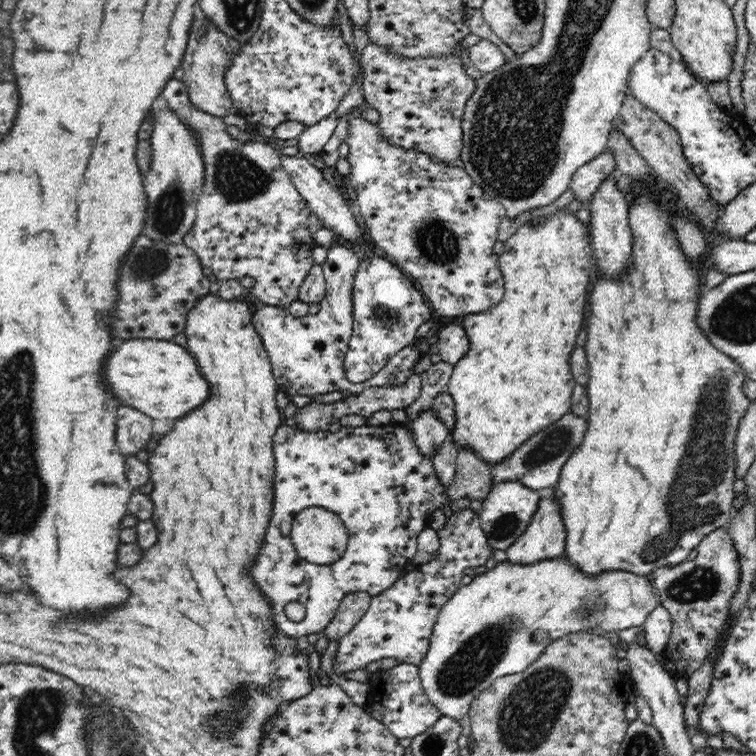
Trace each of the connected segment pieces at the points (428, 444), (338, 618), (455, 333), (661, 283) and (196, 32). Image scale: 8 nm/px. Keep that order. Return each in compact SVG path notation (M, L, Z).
M431 410L420 414L410 426L414 427L413 437L418 451L432 462L438 447L450 438L447 426Z
M348 593L340 603L334 618L322 630L322 636L328 642L339 642L339 640L350 632L355 624L366 614L371 603L368 593Z
M454 324L438 330L437 351L442 362L454 366L470 348L470 341L464 327Z
M641 187L638 189L639 194L634 194L629 205L630 227L634 235L633 265L623 279L612 281L595 277L592 282L594 288L590 288L588 346L585 350L589 370L586 386L589 400L586 416L588 427L580 447L576 448L564 464L556 487L552 489L552 498L560 506L566 531L564 558L592 579L608 572L630 572L646 577L658 568L681 564L693 556L695 548L709 532L727 525L734 512L735 439L741 418L750 406L750 400L742 393L742 383L746 379L742 367L732 357L714 347L696 325L694 318L698 312L698 298L705 287L700 284L700 270L696 268L696 264L686 261L684 253L678 247L676 233L671 226L670 210L662 207L659 202L656 203L650 190Z
M197 11L194 21L192 21L186 50L181 61L184 73L181 80L188 88L192 104L218 118L228 115L228 110L232 108L230 93L226 89L224 70L232 64L235 48L236 45L229 36L226 36L210 19L204 17L204 14Z

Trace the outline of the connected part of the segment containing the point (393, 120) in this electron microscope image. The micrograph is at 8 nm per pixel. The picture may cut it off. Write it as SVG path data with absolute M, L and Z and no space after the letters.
M369 42L361 50L365 104L379 112L381 133L392 144L413 148L445 162L460 159L462 116L466 100L475 92L475 81L466 76L456 52L445 57L402 59Z

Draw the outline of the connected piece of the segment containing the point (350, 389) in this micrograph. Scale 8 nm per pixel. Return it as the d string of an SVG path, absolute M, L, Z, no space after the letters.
M333 243L327 248L325 262L321 264L325 286L325 296L316 314L295 317L288 309L264 305L253 314L252 322L256 332L263 340L269 356L274 378L279 390L288 397L311 396L327 392L346 392L346 396L357 395L370 387L399 387L414 375L415 362L422 356L419 345L422 336L402 348L385 366L383 372L375 374L370 380L354 384L344 374L345 354L353 331L352 291L356 271L360 266L362 251Z

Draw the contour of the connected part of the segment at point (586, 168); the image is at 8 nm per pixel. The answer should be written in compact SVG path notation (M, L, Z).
M606 148L574 173L570 181L570 189L575 192L577 198L589 202L593 193L616 170L618 169L613 150Z

